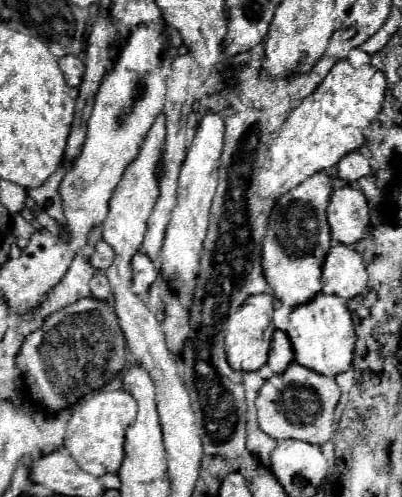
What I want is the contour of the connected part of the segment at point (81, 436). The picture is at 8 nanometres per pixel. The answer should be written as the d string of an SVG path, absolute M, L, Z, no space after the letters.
M113 387L97 389L71 411L65 431L65 447L73 455L75 463L93 477L101 477L105 473L117 473L123 457L121 449L123 433L127 425L135 419L135 415L137 415L135 399L125 389L113 389Z

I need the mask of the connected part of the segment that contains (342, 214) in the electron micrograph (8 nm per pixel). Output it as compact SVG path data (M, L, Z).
M349 185L335 189L331 195L331 205L327 209L327 221L333 241L341 245L363 241L369 227L367 201L363 193Z

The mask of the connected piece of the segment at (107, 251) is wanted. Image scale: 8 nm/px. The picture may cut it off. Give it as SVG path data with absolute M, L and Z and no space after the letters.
M99 241L99 243L95 245L95 251L93 251L93 255L89 257L89 261L91 261L91 265L93 265L97 271L105 271L105 269L111 265L113 257L115 257L113 249L111 249L105 241Z

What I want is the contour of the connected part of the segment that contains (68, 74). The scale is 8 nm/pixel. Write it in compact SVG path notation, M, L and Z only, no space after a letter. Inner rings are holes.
M65 55L59 59L59 67L67 79L69 85L77 87L79 81L81 81L81 75L83 75L83 63L77 55Z

